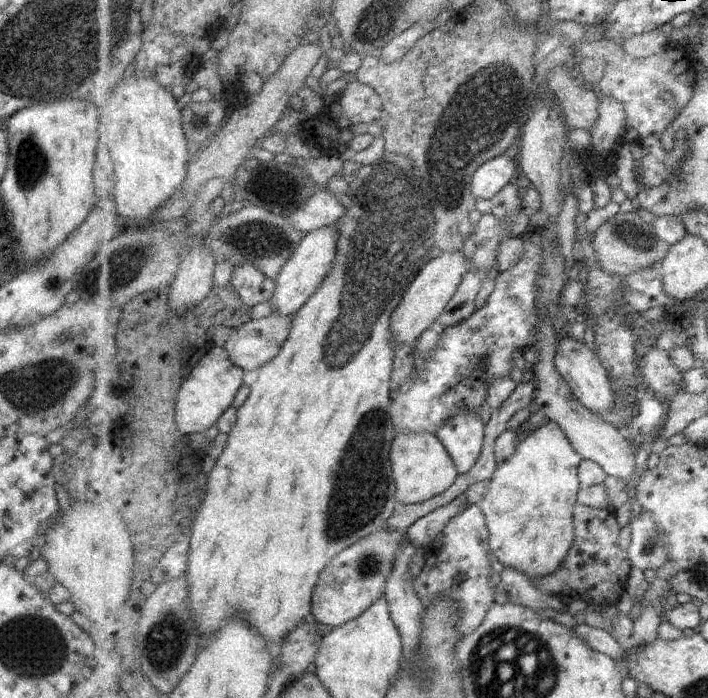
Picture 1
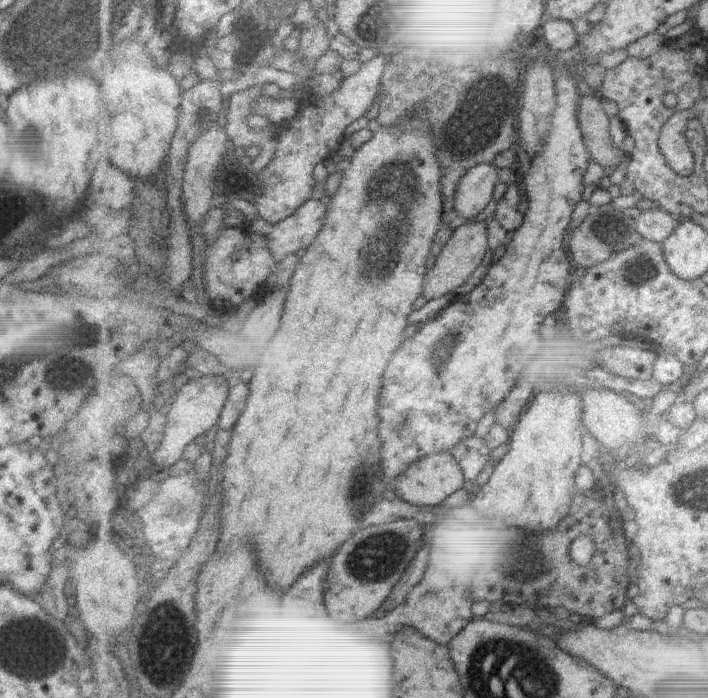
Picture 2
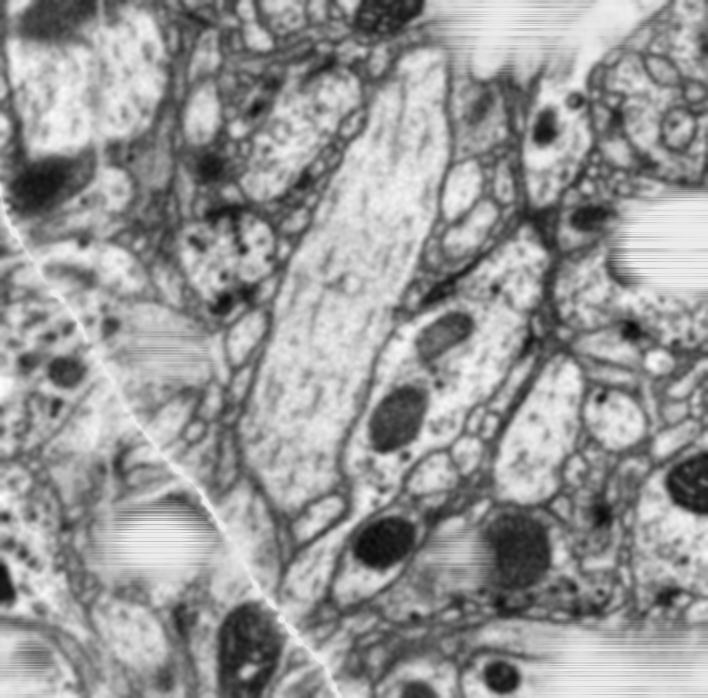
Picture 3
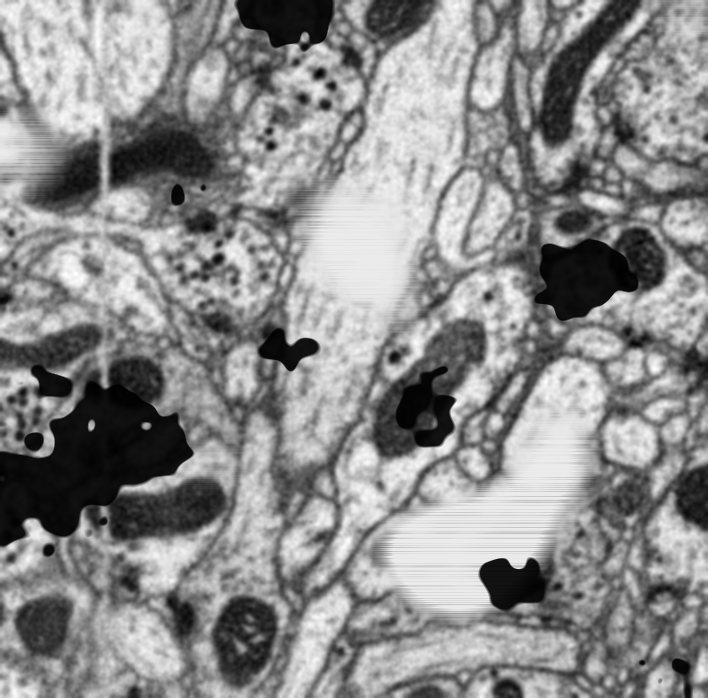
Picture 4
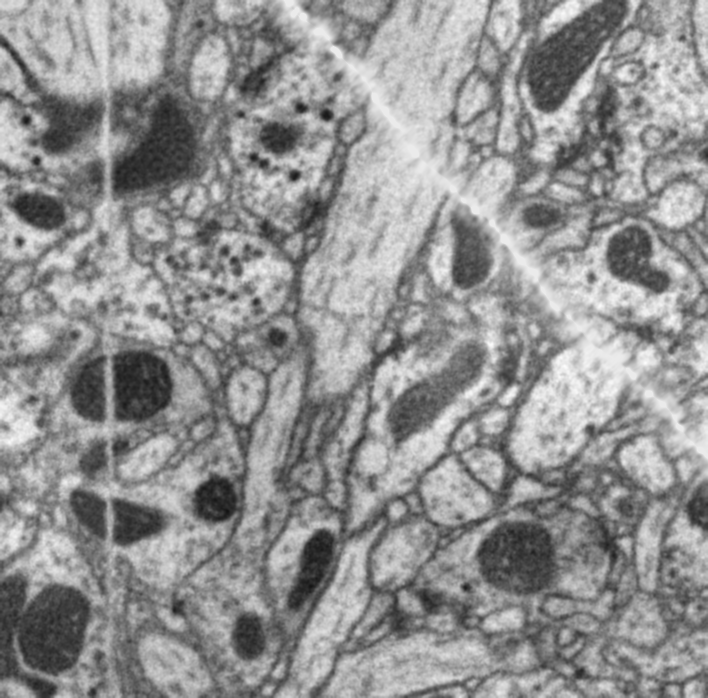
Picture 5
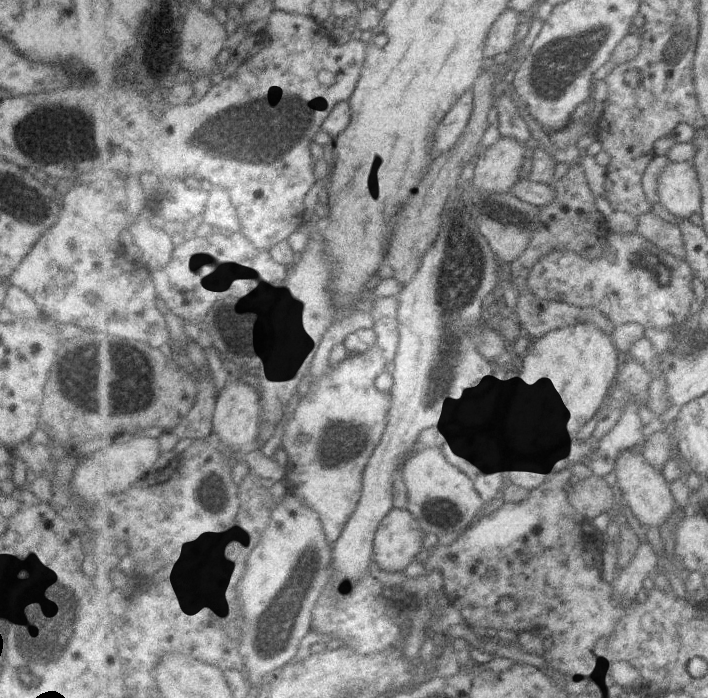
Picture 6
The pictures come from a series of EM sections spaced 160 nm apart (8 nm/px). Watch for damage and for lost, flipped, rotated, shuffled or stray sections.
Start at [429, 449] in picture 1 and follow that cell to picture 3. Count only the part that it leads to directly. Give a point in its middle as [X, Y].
[437, 473]

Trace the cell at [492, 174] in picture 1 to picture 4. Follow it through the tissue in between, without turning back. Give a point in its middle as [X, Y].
[463, 199]

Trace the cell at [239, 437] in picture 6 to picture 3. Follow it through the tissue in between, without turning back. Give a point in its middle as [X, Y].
[247, 334]

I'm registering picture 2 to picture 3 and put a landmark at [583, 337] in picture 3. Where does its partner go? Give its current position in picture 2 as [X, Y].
[588, 345]

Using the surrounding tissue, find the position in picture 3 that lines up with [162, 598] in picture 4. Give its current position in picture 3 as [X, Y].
[167, 606]

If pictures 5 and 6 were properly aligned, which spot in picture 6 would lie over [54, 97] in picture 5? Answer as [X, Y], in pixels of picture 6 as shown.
[49, 91]

